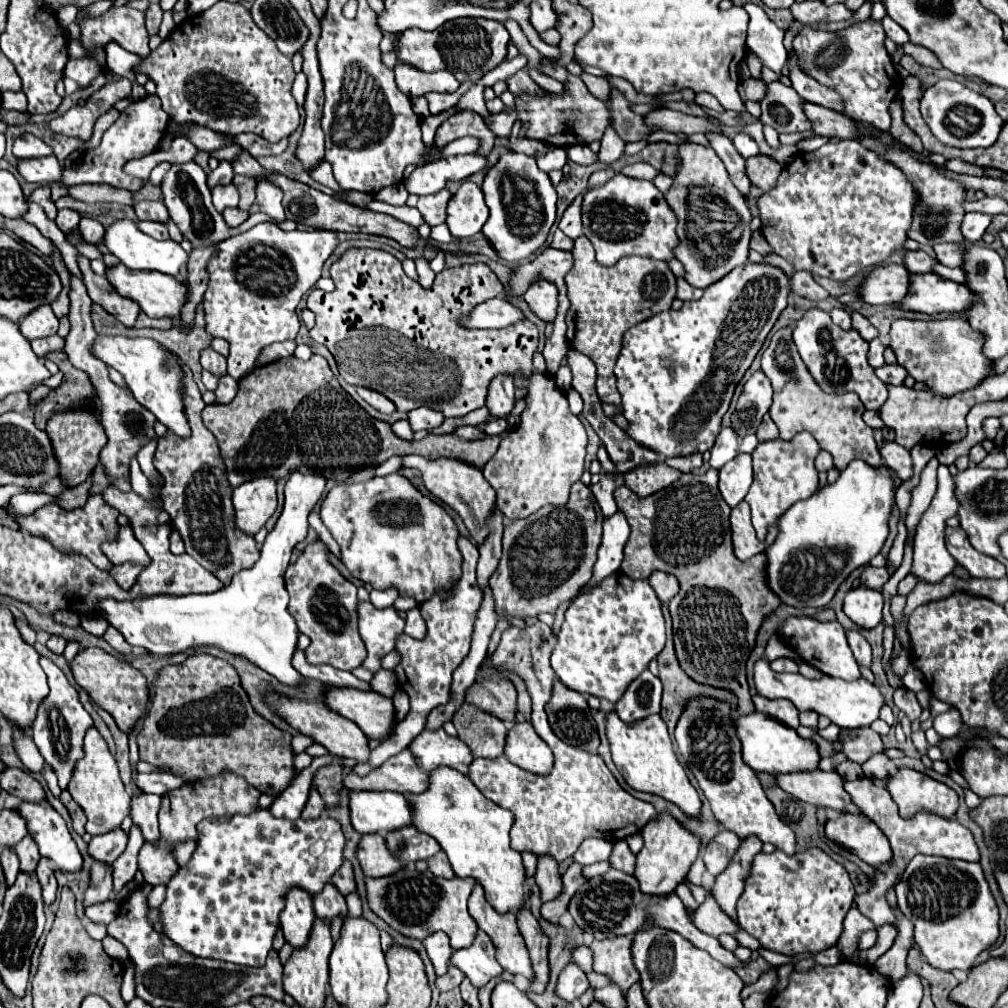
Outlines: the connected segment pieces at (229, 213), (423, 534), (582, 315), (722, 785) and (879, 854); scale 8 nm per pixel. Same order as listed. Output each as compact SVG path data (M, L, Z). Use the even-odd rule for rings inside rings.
M226 209L224 213L224 219L226 219L226 223L228 223L228 227L238 227L240 223L244 223L246 219L248 219L248 213L246 211L240 211L240 209Z
M400 473L374 477L368 483L336 485L320 505L320 519L340 545L348 571L374 589L396 587L424 603L460 577L456 523Z
M586 237L574 241L574 267L566 275L570 311L566 315L568 323L568 343L572 349L588 355L596 369L596 391L602 403L620 405L620 393L616 389L614 365L618 353L622 351L622 337L632 325L646 321L648 317L668 311L676 297L676 275L670 271L666 261L650 261L642 257L622 257L612 267L598 265L594 257L594 247Z
M698 695L690 697L680 713L674 729L674 737L686 765L694 773L700 789L710 801L714 817L724 823L728 831L734 831L740 839L750 835L760 837L764 843L772 843L784 853L796 851L794 831L776 815L772 801L766 797L756 773L742 761L742 743L734 729L736 713L728 701Z
M840 813L838 817L828 819L826 835L872 867L884 867L892 861L892 849L886 835L864 815Z

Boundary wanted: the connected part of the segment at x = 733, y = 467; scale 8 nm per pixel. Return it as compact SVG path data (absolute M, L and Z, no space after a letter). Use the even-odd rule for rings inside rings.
M738 453L720 469L720 493L730 507L736 507L748 493L752 485L752 457L748 453Z

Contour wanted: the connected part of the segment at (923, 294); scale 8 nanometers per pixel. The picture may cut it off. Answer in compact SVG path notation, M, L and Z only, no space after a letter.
M936 273L912 275L910 291L900 307L928 315L936 313L966 313L970 305L978 303L978 295L970 293L964 283L944 279Z

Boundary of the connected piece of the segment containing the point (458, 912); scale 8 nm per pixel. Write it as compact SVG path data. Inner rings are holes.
M412 865L388 877L366 879L368 901L372 911L380 915L392 929L418 939L424 939L434 931L444 931L450 935L452 949L470 947L478 933L478 925L468 913L468 897L474 885L476 881L472 877L442 879L434 877L430 871L420 873Z

